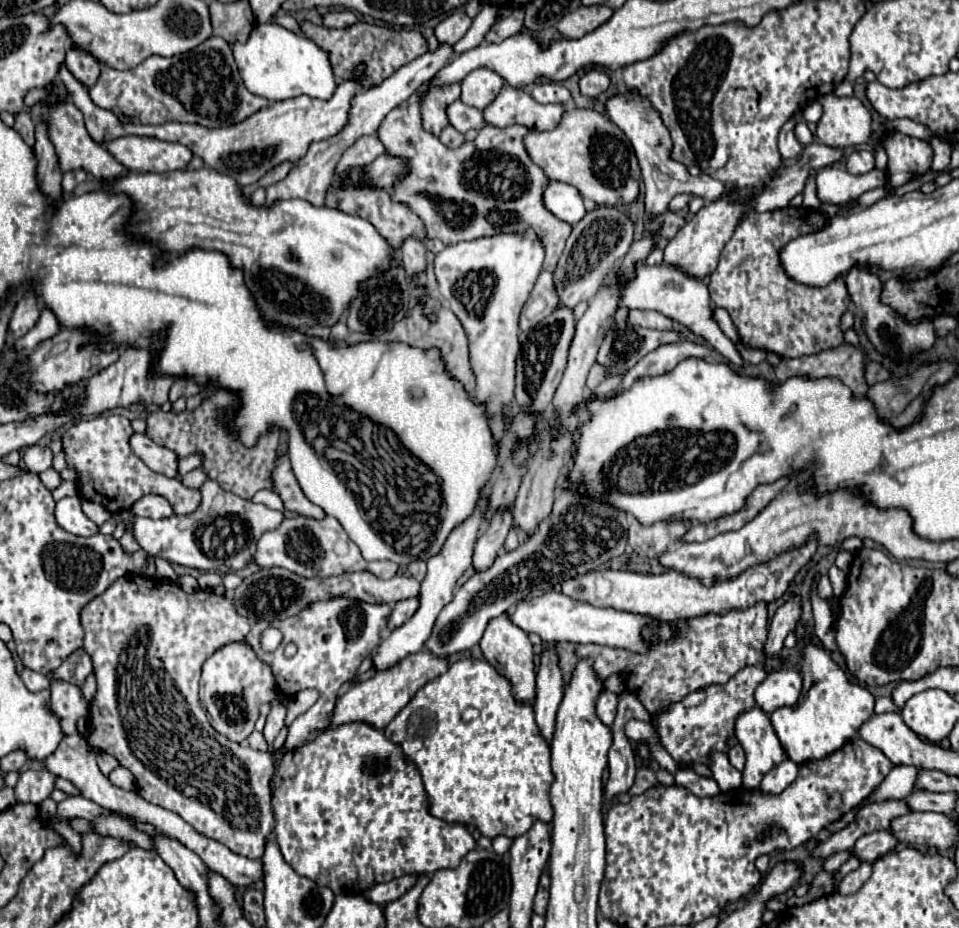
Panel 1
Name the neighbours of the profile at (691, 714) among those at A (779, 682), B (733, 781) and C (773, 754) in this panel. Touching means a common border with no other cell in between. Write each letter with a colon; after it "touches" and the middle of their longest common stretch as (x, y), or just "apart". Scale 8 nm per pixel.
A: touches (759, 686)
B: touches (715, 753)
C: touches (738, 716)

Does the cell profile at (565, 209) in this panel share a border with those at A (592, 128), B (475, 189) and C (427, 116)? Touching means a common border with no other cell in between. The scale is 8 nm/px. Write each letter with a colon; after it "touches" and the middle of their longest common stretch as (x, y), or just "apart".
A: touches (572, 186)
B: touches (550, 210)
C: apart

